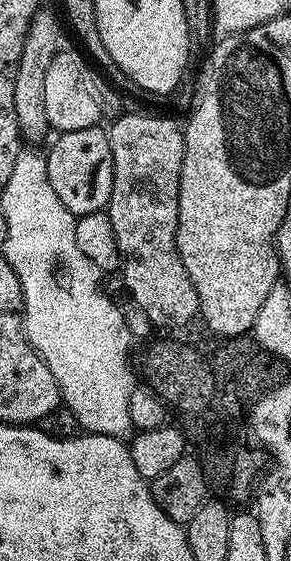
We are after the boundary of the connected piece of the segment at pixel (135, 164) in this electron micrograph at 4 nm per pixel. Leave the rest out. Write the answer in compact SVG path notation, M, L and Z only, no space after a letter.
M122 112L121 116L112 122L113 126L108 126L109 142L111 143L111 159L113 160L113 182L111 183L111 195L107 212L111 219L111 227L117 236L117 242L121 248L120 276L125 276L125 289L128 294L137 294L137 302L144 305L144 313L147 313L150 323L156 321L161 324L177 324L178 321L186 321L189 314L193 313L196 303L199 303L199 295L195 291L194 285L190 285L190 280L185 276L187 267L183 267L183 259L177 250L177 224L179 223L179 175L183 171L183 151L185 150L185 131L180 124L176 125L169 117L160 117L157 113L129 113Z

